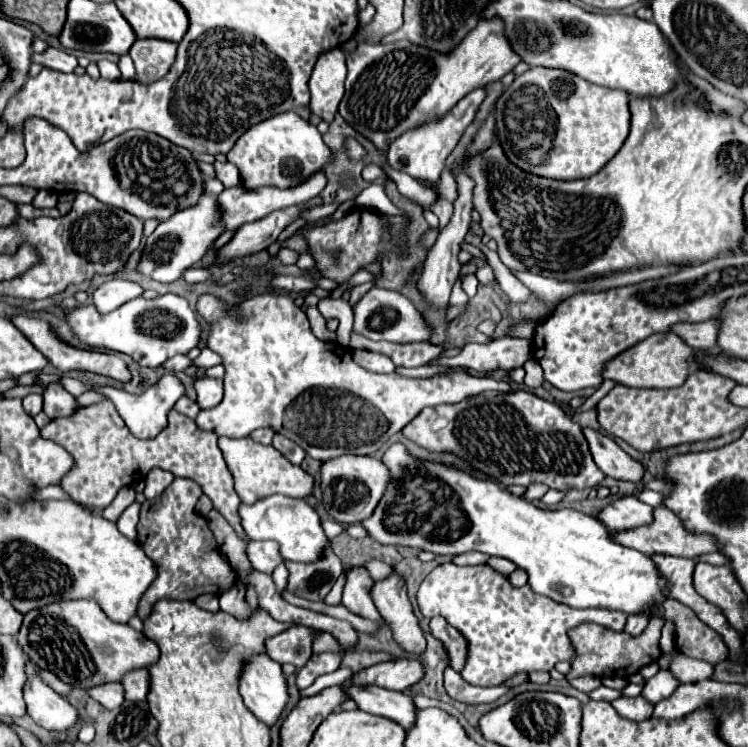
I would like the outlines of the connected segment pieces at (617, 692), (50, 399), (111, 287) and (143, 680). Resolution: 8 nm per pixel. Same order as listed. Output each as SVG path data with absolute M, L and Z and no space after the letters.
M600 685L598 688L590 692L589 697L595 701L607 701L608 703L622 697L622 689L611 689L609 687Z
M48 383L48 385L44 385L42 397L44 397L44 413L50 419L68 417L68 415L72 415L78 409L76 399L60 383Z
M116 277L114 283L104 283L100 289L96 289L94 293L94 305L98 309L100 315L106 315L114 309L118 309L120 305L124 305L126 301L140 297L142 295L142 287L136 283L130 283L122 277Z
M134 669L130 673L126 673L120 679L122 687L124 687L124 699L128 701L144 701L148 695L148 671L146 669Z

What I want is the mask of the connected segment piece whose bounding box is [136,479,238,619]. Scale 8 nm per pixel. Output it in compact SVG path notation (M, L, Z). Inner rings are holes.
M174 479L172 485L156 499L146 499L142 505L140 505L140 519L138 519L138 525L136 525L136 543L144 549L144 553L154 561L156 565L156 579L152 581L152 585L146 589L146 593L142 595L140 599L140 605L138 605L138 617L140 619L146 619L154 607L154 603L158 599L188 599L188 601L194 601L196 597L204 595L204 593L212 593L212 595L222 595L226 593L230 587L234 587L236 583L236 571L228 565L228 561L224 561L220 557L220 551L218 551L218 545L216 545L216 539L212 535L212 531L208 529L208 521L198 515L194 511L196 507L196 501L200 499L200 487L194 483L194 481L188 481L188 479Z

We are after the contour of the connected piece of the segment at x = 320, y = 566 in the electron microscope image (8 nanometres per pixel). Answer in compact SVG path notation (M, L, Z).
M330 549L330 557L326 555L326 557L318 559L318 561L314 561L314 563L284 561L284 565L286 565L288 573L290 573L288 575L288 591L302 597L302 599L308 599L308 601L322 601L328 595L328 591L332 589L332 585L336 583L336 579L340 577L340 573L344 571L340 559L332 553L332 549Z

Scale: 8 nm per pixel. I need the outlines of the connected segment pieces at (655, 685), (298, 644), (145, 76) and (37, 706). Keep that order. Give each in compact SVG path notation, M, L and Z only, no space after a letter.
M660 669L654 677L650 677L646 683L644 683L644 691L642 695L650 701L650 703L658 703L660 699L666 699L670 697L676 687L680 685L680 681L676 677L672 677L672 673L668 669Z
M288 627L286 631L270 637L266 645L266 653L278 663L292 663L294 667L304 667L312 655L312 637L316 629L308 627Z
M138 39L128 53L136 65L136 81L154 83L172 67L176 59L176 43L164 39Z
M26 659L26 677L24 703L28 715L48 731L68 731L78 719L78 711L52 687L44 685L40 675L34 671L34 663L30 659Z

